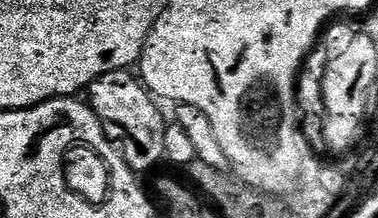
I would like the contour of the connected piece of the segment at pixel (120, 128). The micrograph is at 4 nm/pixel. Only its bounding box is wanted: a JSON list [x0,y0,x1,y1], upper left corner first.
[90,70,166,173]

